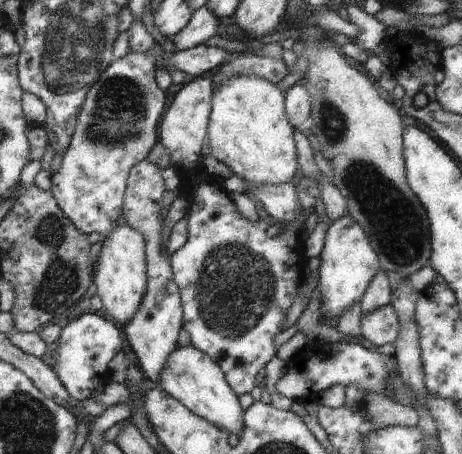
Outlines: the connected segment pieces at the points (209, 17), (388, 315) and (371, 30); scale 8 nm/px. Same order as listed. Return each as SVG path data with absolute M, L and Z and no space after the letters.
M200 7L200 10L196 11L190 26L171 40L178 50L188 50L202 45L202 42L207 42L208 38L212 39L218 35L220 33L219 24L220 20L216 15L213 15L208 7Z
M390 305L361 313L360 335L370 340L373 346L393 345L396 342L399 328L397 314Z
M353 4L347 6L347 13L349 22L358 28L358 34L353 39L354 44L362 51L373 51L381 44L387 26L377 21L373 14Z

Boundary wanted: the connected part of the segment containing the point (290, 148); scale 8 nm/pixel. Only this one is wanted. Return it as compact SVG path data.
M256 75L233 76L215 88L208 144L213 156L248 183L289 183L299 167L295 128L285 115L285 95L269 80Z

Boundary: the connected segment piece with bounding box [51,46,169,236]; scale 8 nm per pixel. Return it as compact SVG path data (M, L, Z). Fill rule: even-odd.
M155 46L147 53L130 52L104 73L85 102L77 122L77 131L73 134L69 150L65 152L62 166L52 176L52 194L72 222L86 234L98 232L101 236L107 236L119 227L118 220L125 213L125 196L132 169L146 160L161 140L162 120L169 109L167 92L160 88L156 78L157 65L163 55L164 46Z

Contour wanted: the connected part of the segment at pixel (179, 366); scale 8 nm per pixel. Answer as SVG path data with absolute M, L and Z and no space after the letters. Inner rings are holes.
M194 344L179 346L175 350L166 370L162 372L160 386L181 400L190 410L208 420L210 424L226 430L228 436L230 434L242 436L244 430L248 428L248 424L244 422L245 412L240 407L233 388L223 375L223 369Z

